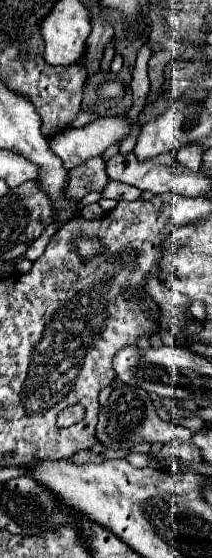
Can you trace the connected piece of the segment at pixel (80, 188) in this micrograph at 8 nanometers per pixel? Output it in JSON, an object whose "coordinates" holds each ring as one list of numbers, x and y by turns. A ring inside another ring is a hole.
{"coordinates":[[94,157,88,161,88,165,80,165,68,173,68,183,64,187,64,193,68,199,80,201,92,191,102,191,108,183,108,175,104,169,102,157]]}

